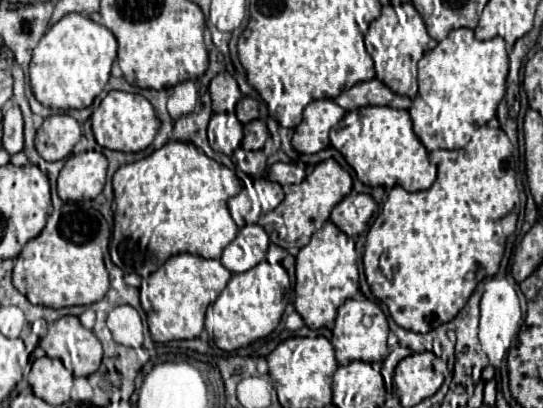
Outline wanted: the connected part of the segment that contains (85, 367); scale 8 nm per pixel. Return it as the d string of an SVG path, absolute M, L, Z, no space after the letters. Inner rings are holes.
M66 315L54 321L48 327L44 339L40 339L40 347L48 357L58 357L64 361L68 369L72 369L74 377L88 377L98 371L102 363L102 345L96 335L82 327L78 317ZM68 349L68 353L62 353Z

